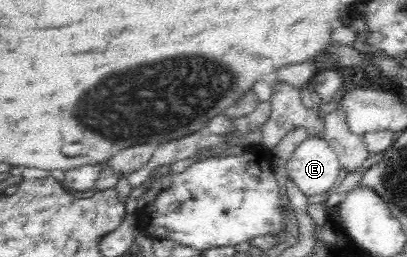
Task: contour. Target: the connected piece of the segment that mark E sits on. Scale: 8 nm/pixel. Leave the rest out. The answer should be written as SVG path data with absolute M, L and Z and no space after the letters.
M309 137L291 153L286 171L292 183L307 197L324 195L340 182L340 164L322 137Z

